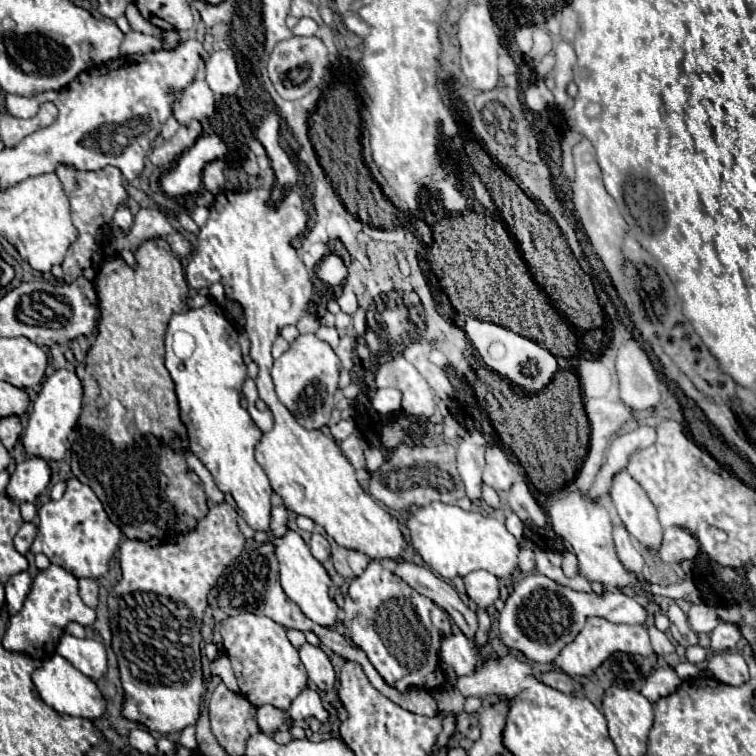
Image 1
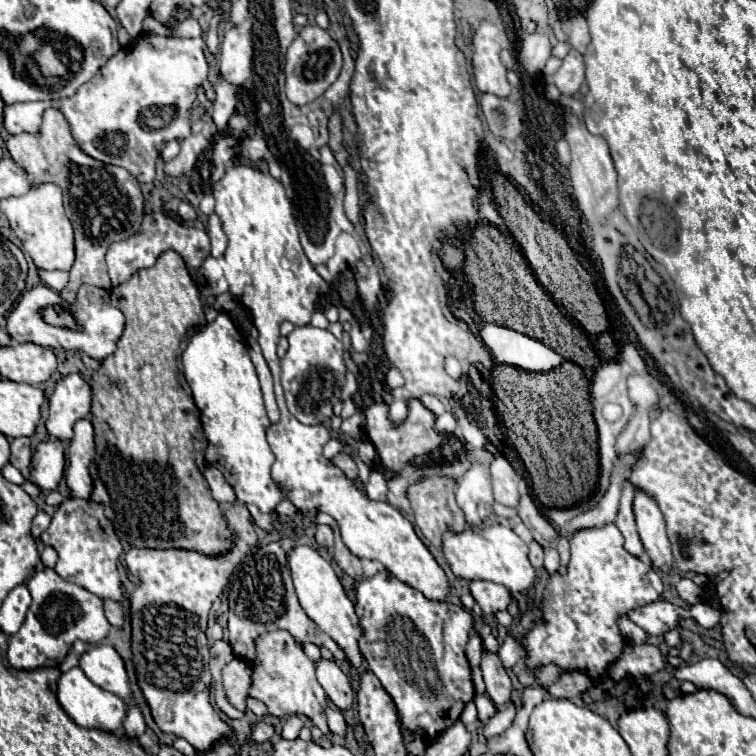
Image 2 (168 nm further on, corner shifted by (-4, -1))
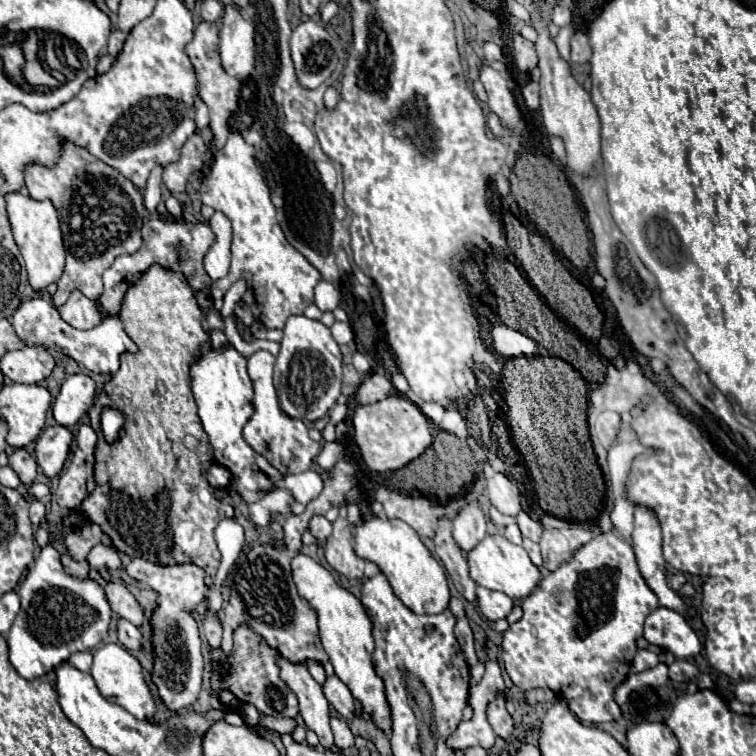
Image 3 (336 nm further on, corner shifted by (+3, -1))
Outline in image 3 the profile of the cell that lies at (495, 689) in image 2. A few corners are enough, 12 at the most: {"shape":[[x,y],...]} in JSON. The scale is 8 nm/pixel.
{"shape":[[499,697],[487,707],[487,719],[503,741],[513,739],[513,717]]}

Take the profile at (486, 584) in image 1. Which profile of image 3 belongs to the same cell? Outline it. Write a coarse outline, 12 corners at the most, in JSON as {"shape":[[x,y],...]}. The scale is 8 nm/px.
{"shape":[[477,587],[481,613],[489,621],[505,619],[513,599]]}

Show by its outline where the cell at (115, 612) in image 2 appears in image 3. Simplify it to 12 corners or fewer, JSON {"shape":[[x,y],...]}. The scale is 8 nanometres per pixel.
{"shape":[[119,619],[119,641],[127,649],[143,649],[141,631]]}

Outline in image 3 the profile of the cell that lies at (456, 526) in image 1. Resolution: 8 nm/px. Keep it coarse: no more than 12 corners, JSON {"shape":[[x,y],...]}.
{"shape":[[487,535],[467,553],[477,585],[525,599],[541,573],[527,551]]}

